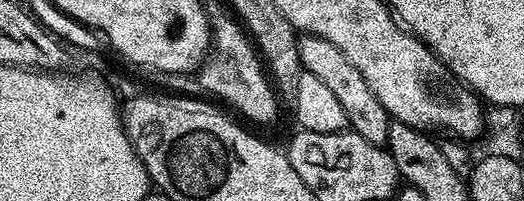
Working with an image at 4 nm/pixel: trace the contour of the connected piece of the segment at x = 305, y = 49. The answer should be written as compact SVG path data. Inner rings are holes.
M303 35L299 37L299 58L303 64L302 72L317 75L321 83L326 83L333 90L333 95L340 101L341 107L345 107L345 115L354 132L362 133L365 139L369 139L375 145L383 145L391 126L389 114L385 107L381 107L373 91L369 91L365 75L361 75L361 71L357 71L357 67L353 67L353 63L345 59L345 54L334 43L329 43L329 39ZM367 124L371 124L371 129L367 129Z

